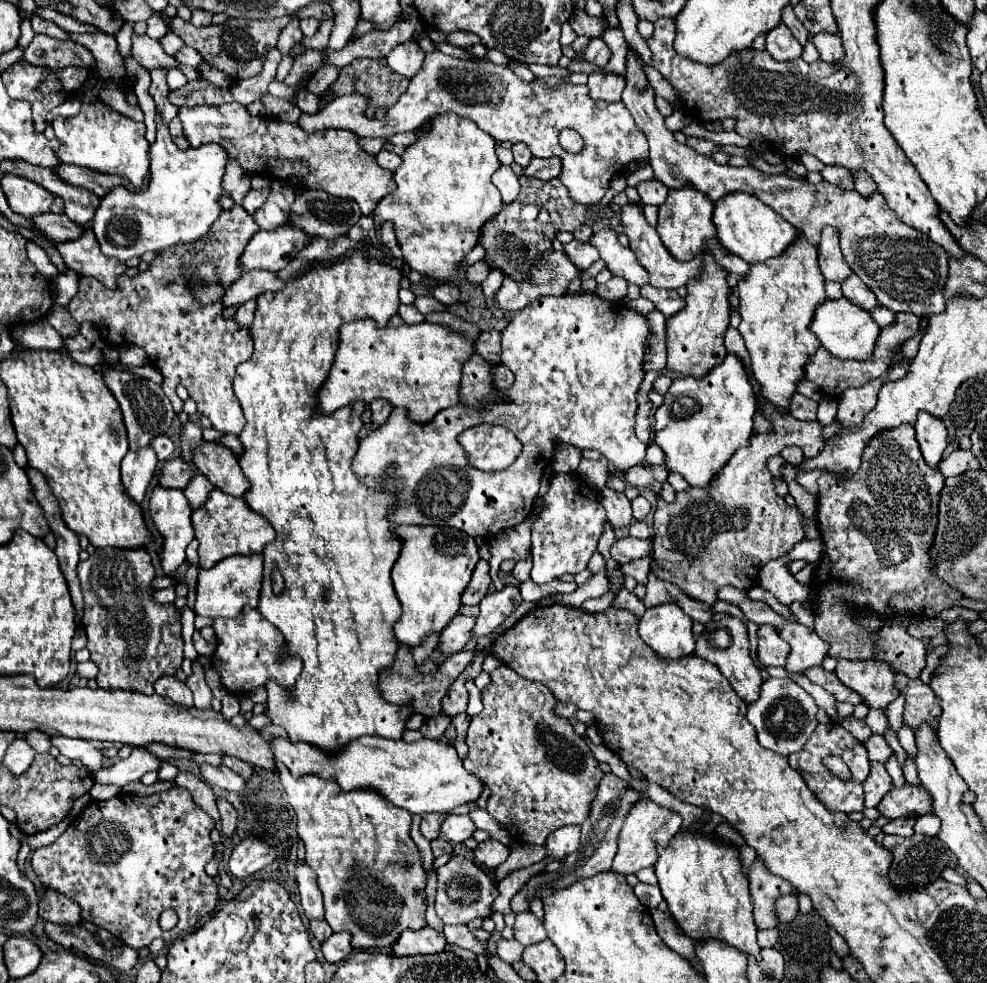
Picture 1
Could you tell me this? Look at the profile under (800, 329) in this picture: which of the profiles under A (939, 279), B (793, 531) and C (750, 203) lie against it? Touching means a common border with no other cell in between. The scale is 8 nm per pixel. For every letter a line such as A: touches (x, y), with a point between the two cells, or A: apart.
A: touches (808, 240)
B: touches (775, 408)
C: touches (777, 255)

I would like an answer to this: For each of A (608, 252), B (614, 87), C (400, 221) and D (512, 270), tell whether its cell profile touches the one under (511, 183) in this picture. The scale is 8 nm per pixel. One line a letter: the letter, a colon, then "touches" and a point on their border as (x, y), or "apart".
A: apart
B: apart
C: touches (496, 186)
D: touches (517, 195)

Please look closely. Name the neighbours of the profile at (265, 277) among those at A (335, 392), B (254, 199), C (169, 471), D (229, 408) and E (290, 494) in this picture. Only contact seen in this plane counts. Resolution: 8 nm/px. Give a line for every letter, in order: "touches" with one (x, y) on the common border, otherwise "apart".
A: apart
B: apart
C: apart
D: touches (234, 280)
E: touches (276, 290)

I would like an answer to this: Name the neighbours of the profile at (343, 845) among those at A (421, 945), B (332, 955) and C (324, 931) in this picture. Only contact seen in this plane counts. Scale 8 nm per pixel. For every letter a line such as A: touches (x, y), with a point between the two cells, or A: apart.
A: touches (405, 931)
B: touches (350, 937)
C: touches (329, 924)

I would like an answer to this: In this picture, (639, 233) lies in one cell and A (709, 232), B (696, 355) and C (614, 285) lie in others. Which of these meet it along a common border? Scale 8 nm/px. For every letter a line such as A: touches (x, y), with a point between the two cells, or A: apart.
A: touches (672, 253)
B: touches (700, 270)
C: apart

